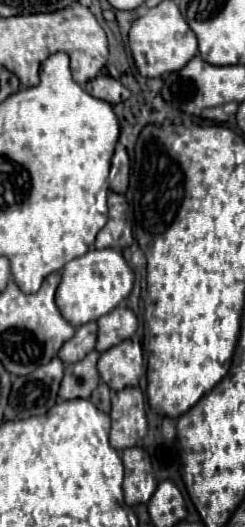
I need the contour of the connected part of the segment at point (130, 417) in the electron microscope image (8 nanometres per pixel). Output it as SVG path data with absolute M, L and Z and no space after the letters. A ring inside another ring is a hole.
M126 387L112 399L110 445L118 451L134 447L148 431L144 395L138 387Z

